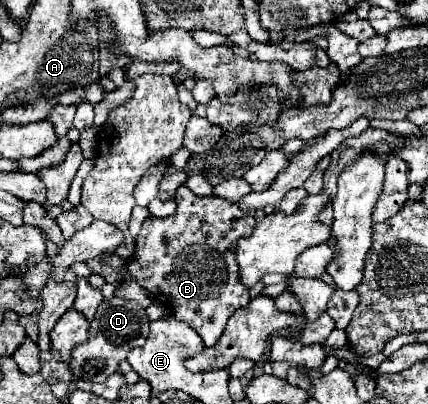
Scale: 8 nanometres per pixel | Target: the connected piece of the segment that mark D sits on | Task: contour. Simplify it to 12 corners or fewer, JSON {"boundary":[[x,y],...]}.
{"boundary":[[127,299],[99,305],[75,379],[103,381],[149,335],[149,317]]}

